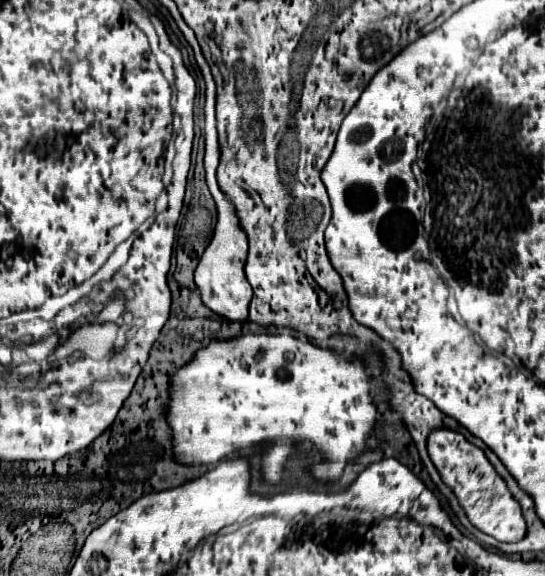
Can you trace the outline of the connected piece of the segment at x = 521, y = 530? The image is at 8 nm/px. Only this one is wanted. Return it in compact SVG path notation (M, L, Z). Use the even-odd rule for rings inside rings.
M439 429L433 431L427 439L427 449L431 455L431 461L435 463L441 479L445 485L449 485L459 499L459 505L467 513L469 521L483 533L495 537L497 541L515 543L523 539L525 535L525 519L521 515L519 503L509 495L509 489L505 487L505 481L495 471L495 467L489 463L485 453L471 445L461 433L451 429Z

